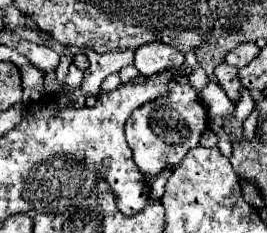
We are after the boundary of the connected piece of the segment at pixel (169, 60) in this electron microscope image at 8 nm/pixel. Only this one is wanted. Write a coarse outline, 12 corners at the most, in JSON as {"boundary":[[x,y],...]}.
{"boundary":[[162,42],[140,46],[134,66],[144,76],[182,68],[184,56]]}

